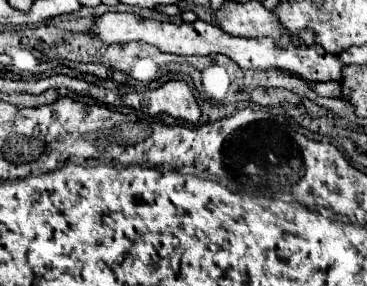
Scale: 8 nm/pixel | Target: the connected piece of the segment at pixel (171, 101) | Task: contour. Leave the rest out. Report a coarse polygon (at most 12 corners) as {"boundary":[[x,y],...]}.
{"boundary":[[186,81],[122,95],[122,105],[150,117],[168,113],[198,123],[200,107]]}

